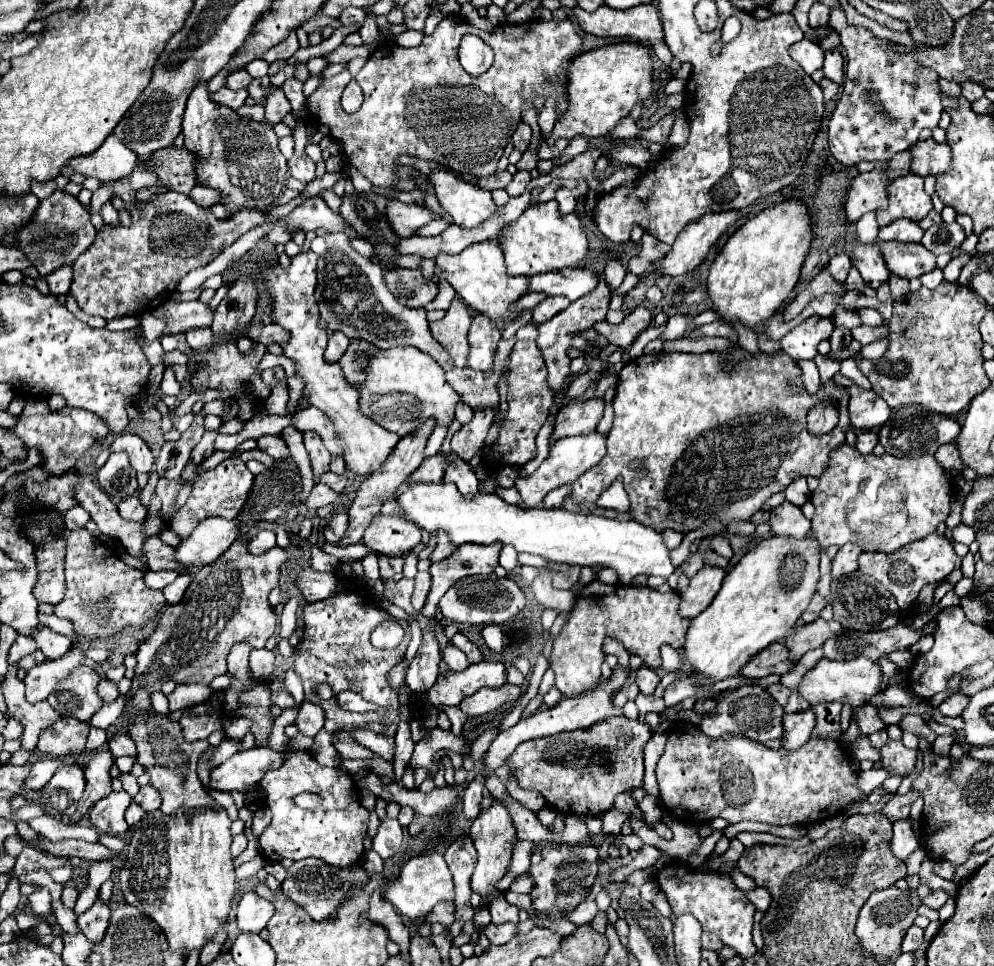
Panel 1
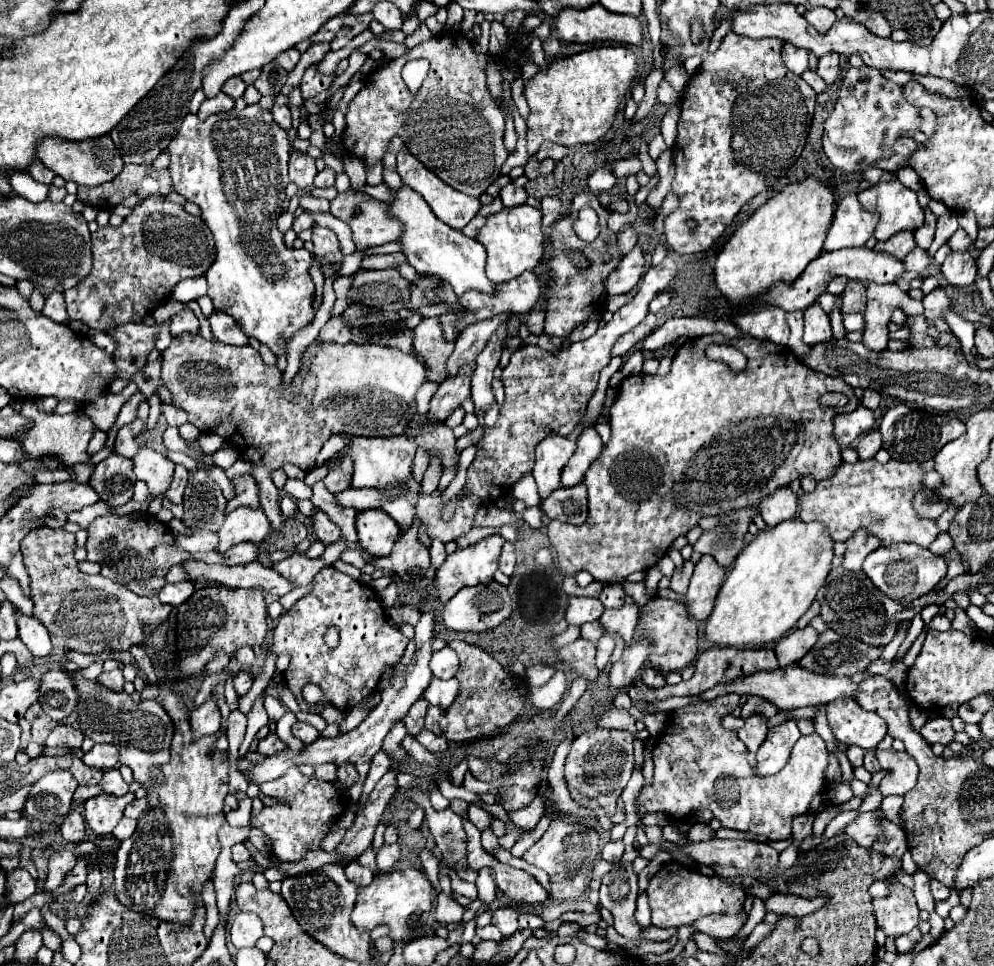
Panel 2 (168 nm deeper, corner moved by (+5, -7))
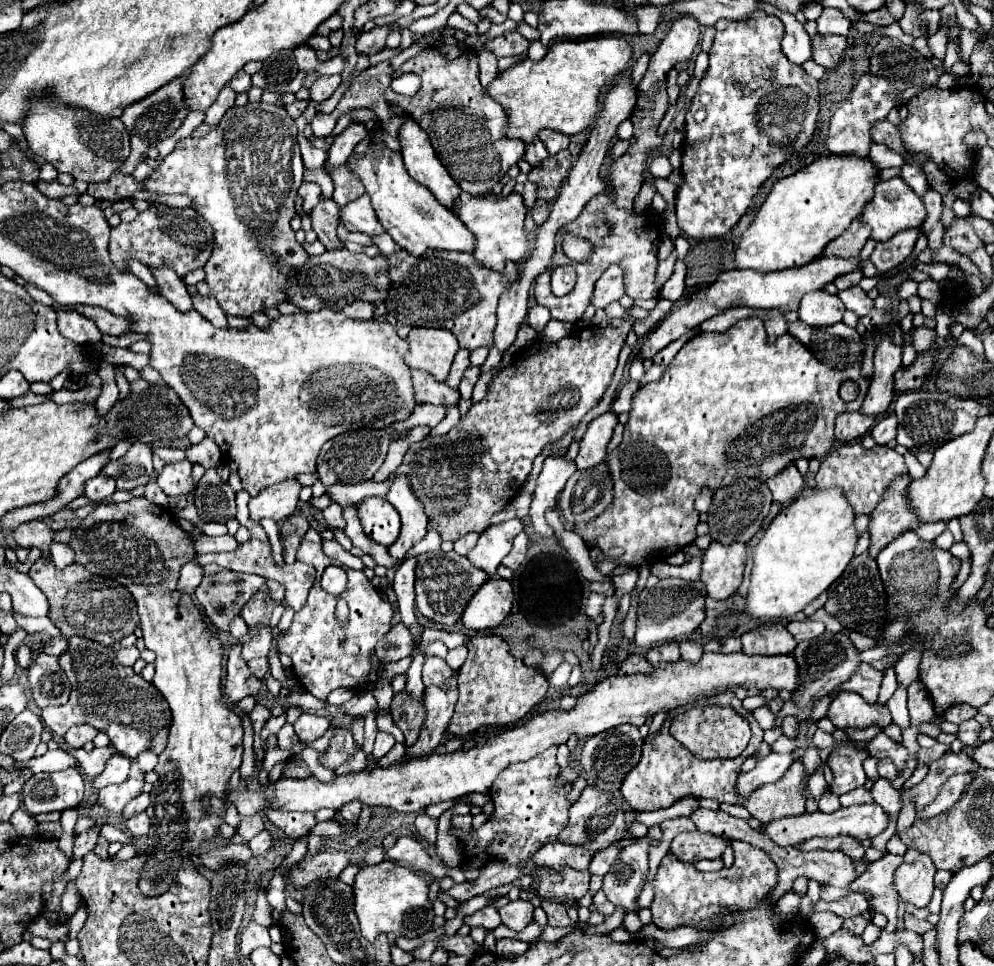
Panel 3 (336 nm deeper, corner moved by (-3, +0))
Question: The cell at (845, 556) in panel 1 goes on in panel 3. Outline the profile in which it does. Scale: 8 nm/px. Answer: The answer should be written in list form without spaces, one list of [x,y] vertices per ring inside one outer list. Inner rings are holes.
[[[909,474],[897,476],[891,482],[891,486],[887,488],[887,492],[883,494],[881,504],[873,510],[871,524],[869,524],[869,532],[871,532],[869,554],[871,556],[877,556],[879,550],[883,550],[899,534],[911,530],[911,526],[919,526],[921,524],[917,520],[917,516],[909,510],[909,502],[903,496],[903,492],[909,486],[909,482],[911,482]]]

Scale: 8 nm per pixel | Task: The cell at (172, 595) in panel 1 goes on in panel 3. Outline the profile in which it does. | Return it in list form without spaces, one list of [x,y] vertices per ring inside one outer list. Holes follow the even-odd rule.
[[[189,560],[183,568],[181,568],[181,578],[177,584],[177,590],[183,594],[193,594],[195,588],[199,586],[203,578],[203,568],[197,564],[197,560]]]

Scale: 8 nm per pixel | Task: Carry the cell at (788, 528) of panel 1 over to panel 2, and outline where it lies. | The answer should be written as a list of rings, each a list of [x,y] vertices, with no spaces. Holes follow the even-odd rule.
[[[781,487],[759,503],[759,513],[769,527],[791,521],[797,517],[797,495],[789,487]]]

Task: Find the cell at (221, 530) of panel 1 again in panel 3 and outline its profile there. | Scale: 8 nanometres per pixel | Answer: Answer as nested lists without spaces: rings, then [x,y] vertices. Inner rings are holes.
[[[283,480],[283,484],[275,484],[275,488],[265,488],[249,502],[251,520],[259,522],[261,518],[271,518],[279,522],[289,518],[297,510],[299,492],[301,484],[297,480]]]

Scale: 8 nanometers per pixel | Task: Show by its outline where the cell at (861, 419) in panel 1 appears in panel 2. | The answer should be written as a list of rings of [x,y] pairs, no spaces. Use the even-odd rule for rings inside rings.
[[[859,405],[855,411],[835,417],[835,437],[839,445],[845,449],[845,447],[851,447],[861,435],[871,431],[873,425],[875,425],[873,411]]]

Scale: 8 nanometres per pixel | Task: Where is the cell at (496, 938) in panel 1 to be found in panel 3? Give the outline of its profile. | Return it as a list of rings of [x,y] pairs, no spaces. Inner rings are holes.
[[[489,904],[489,906],[477,910],[475,914],[465,916],[463,922],[469,924],[469,926],[483,926],[483,928],[487,928],[487,930],[493,930],[493,928],[497,928],[497,926],[501,924],[501,918],[499,918],[497,908],[495,908],[493,904]]]

